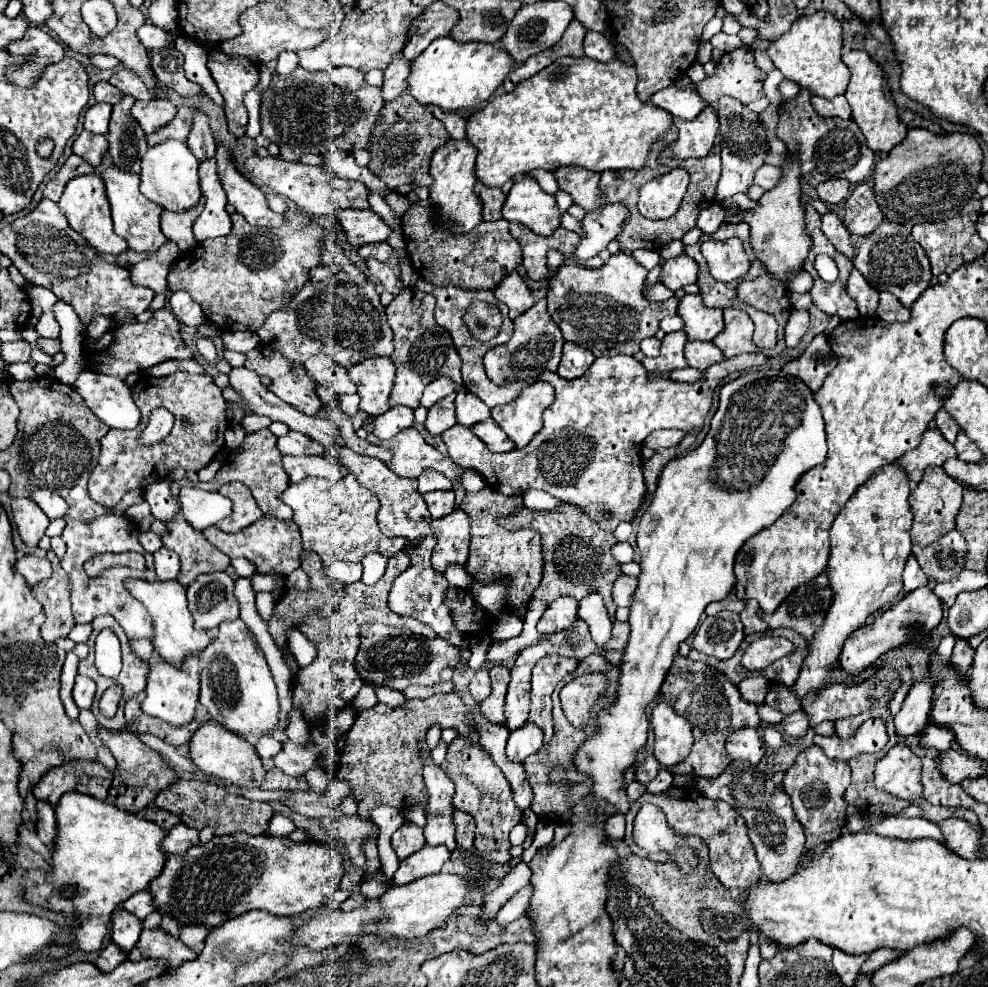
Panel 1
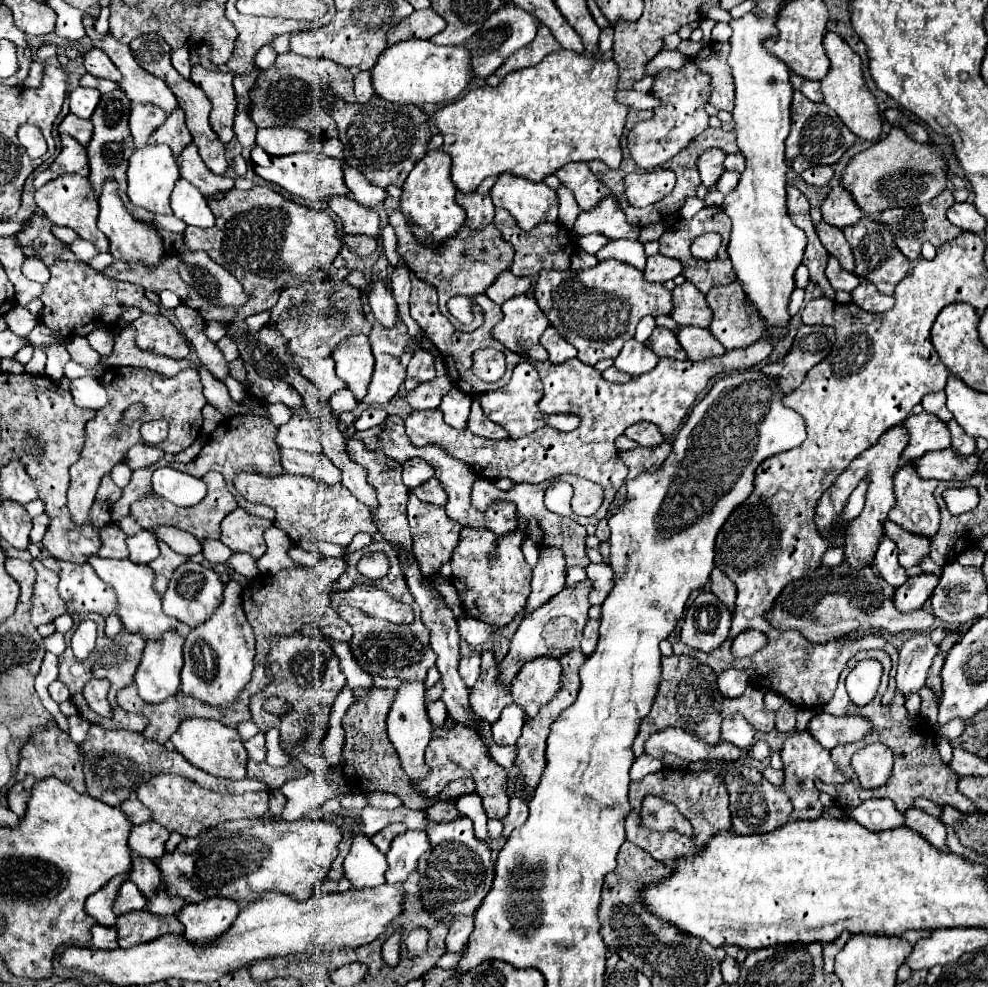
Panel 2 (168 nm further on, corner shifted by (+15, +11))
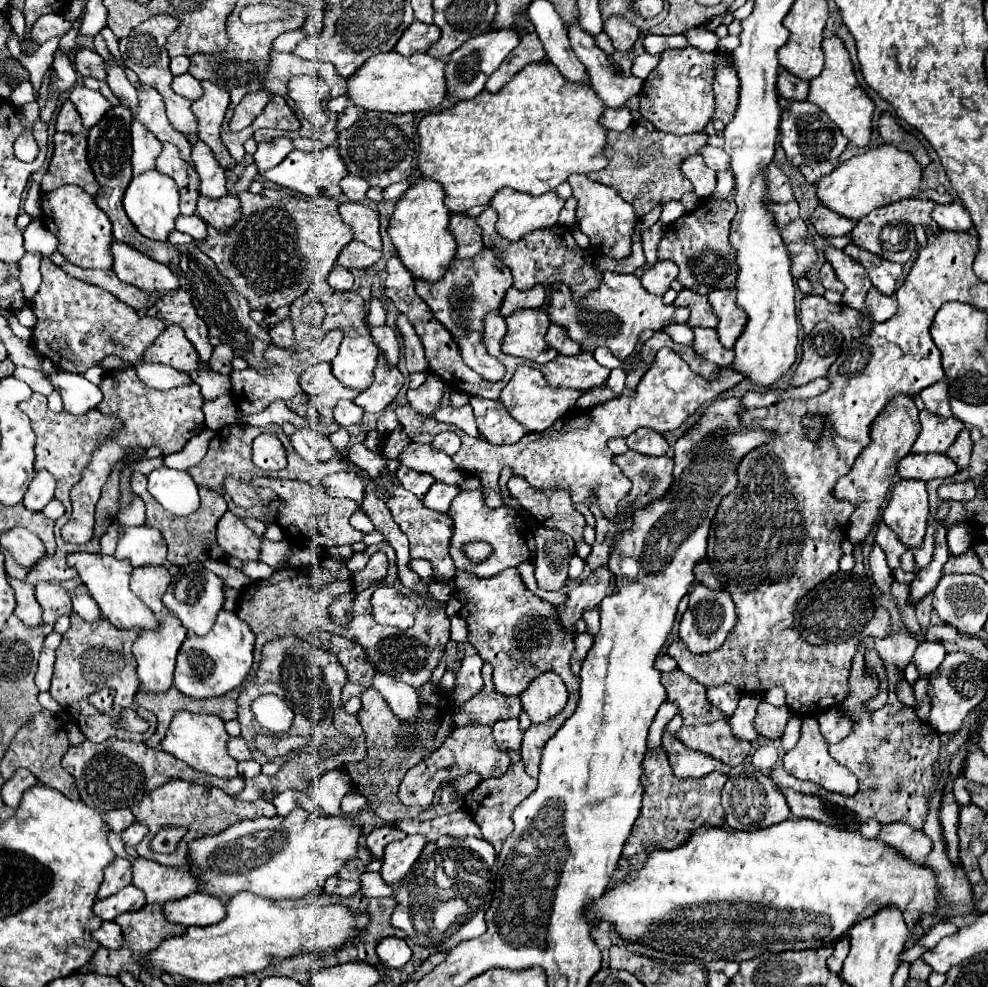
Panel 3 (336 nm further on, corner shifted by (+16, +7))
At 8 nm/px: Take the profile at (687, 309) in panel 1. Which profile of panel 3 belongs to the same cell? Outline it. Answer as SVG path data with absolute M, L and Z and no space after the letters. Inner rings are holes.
M682 289L674 301L676 307L688 307L690 309L690 321L688 327L716 327L718 317L714 315L712 307L708 305L708 299L696 291Z

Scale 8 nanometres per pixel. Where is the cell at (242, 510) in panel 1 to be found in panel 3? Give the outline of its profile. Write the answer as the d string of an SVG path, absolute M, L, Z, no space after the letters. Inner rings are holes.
M138 471L132 473L130 485L132 485L132 491L136 495L140 495L146 503L146 523L158 527L162 537L166 539L170 565L184 567L192 561L208 561L208 559L210 561L224 561L226 559L224 551L216 543L216 523L228 511L228 505L218 493L208 491L208 487L200 487L202 503L200 503L198 511L194 511L192 515L186 515L186 517L172 517L172 513L168 513L164 507L160 507L160 503L156 503L156 499L152 499L152 495L146 489L146 477L142 473L138 473Z

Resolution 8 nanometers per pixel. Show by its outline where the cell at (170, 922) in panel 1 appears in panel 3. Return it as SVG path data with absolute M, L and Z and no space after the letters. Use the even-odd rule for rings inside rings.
M108 830L107 836L109 845L113 852L115 853L115 855L129 859L130 856L125 851L123 841L120 838L118 838L111 830Z

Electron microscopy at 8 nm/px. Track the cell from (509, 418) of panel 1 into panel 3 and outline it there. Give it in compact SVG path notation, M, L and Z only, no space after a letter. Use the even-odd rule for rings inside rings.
M518 367L514 377L510 379L510 383L502 389L502 395L500 395L500 401L506 405L508 413L518 421L522 423L524 427L528 427L528 431L546 431L548 427L554 425L556 419L560 419L560 415L568 415L570 409L574 409L576 401L584 395L584 391L576 391L576 389L554 389L552 385L546 383L544 375L534 369L534 367Z

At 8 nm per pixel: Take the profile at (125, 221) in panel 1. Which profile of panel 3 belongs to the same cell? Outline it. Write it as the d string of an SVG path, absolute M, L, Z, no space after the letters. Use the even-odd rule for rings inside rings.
M114 241L112 255L114 255L114 273L118 275L118 279L128 285L140 287L144 293L174 291L180 287L178 279L166 265L142 255L132 247L126 247L126 243Z

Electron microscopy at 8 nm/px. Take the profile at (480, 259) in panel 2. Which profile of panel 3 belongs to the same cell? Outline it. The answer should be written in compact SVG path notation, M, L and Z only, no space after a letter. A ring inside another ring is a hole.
M482 249L480 255L476 255L474 259L454 259L446 271L446 277L438 283L426 283L416 279L416 293L426 301L434 317L450 331L452 339L456 339L464 363L488 381L500 381L504 377L504 365L492 355L488 355L482 341L482 323L486 313L500 309L500 303L510 287L510 269L500 263L490 249Z

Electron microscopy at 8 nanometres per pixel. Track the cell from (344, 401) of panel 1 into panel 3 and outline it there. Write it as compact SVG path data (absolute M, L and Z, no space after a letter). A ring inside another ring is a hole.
M338 401L334 407L334 421L340 427L350 427L350 425L360 423L362 413L364 411L354 401Z

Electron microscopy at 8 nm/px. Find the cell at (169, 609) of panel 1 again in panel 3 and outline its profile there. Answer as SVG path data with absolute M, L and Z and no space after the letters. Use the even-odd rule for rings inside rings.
M70 553L66 559L68 567L76 567L80 581L86 585L88 593L94 597L94 601L100 607L100 613L116 627L136 627L136 629L154 629L158 627L158 621L154 613L130 591L130 573L132 565L126 563L124 559L116 559L112 555L102 555L102 553Z

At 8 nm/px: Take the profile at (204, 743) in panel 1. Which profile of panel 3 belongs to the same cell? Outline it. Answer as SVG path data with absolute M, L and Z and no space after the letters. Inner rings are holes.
M180 711L174 715L166 737L162 739L162 749L170 755L174 755L176 759L184 761L188 767L208 773L208 775L216 775L216 777L236 777L236 761L228 755L226 751L226 741L228 741L228 733L224 731L224 721L216 715L206 715L206 713L188 713L188 711Z

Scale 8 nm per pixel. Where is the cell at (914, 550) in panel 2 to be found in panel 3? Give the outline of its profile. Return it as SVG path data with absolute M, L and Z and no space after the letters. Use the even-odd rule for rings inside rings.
M878 521L878 531L876 531L876 543L882 547L882 551L886 553L886 561L890 565L890 569L900 567L900 555L906 551L906 547L898 541L898 537L892 533L892 529L884 523Z

